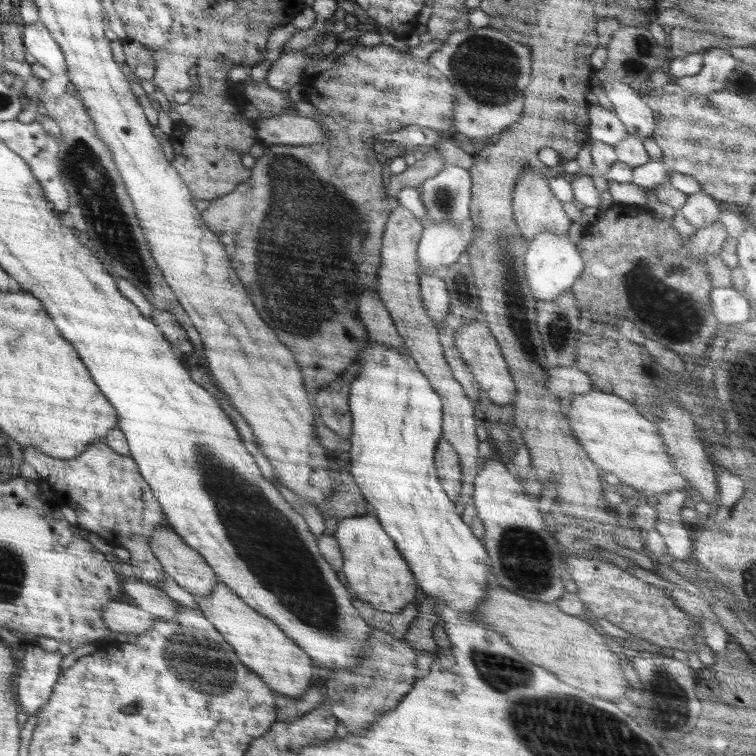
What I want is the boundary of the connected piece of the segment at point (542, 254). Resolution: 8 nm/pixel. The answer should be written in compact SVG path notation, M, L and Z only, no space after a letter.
M542 231L532 238L524 262L526 282L537 301L554 300L561 292L572 288L585 268L585 261L577 245L567 235L558 236L550 231Z

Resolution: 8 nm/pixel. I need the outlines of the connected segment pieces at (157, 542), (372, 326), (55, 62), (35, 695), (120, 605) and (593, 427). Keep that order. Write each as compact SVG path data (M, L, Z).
M166 524L154 529L154 534L150 536L149 547L165 572L172 576L176 584L192 595L206 596L214 588L214 585L219 582L212 567L202 558L202 555L197 550L187 546L182 538Z
M376 291L362 292L357 303L360 318L370 339L399 351L404 349L405 340L397 331L390 313Z
M38 21L34 24L26 24L22 25L22 28L23 45L36 59L36 63L46 67L52 75L67 75L68 67L61 46L58 46L42 23Z
M35 644L26 645L26 652L21 661L21 668L18 674L18 684L16 684L16 696L20 702L20 708L26 712L26 716L34 716L37 710L49 702L53 693L54 685L61 673L60 663L63 655L60 651L47 652Z
M114 601L104 606L102 619L110 632L140 635L153 627L156 617L134 604Z
M592 389L565 402L564 415L588 458L602 470L616 474L620 486L643 492L650 500L654 496L689 487L686 479L674 469L656 424L640 416L630 402L618 398L616 394Z

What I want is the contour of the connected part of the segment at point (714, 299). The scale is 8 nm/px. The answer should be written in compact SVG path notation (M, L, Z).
M734 287L712 290L710 300L715 318L732 329L753 317L748 299Z

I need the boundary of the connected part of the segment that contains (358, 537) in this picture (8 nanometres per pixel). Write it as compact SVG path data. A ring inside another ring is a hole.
M369 513L341 519L333 535L341 548L343 572L354 596L376 610L392 614L412 605L418 592L417 580L376 516Z

